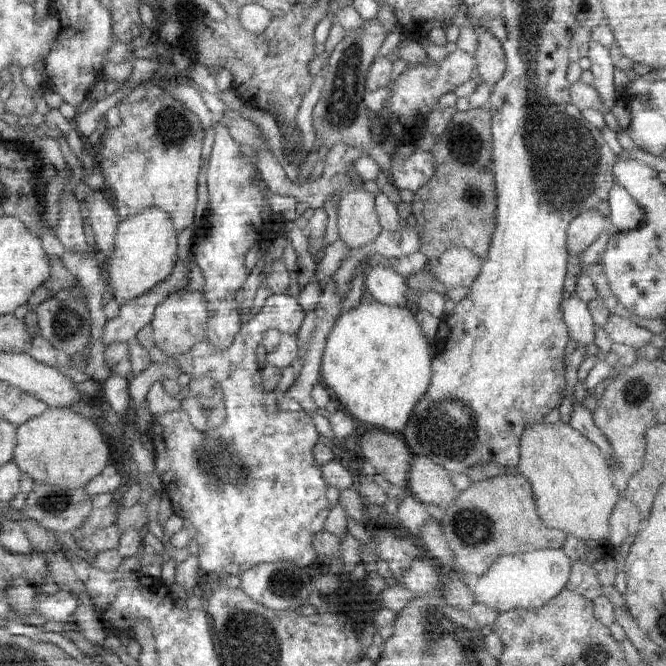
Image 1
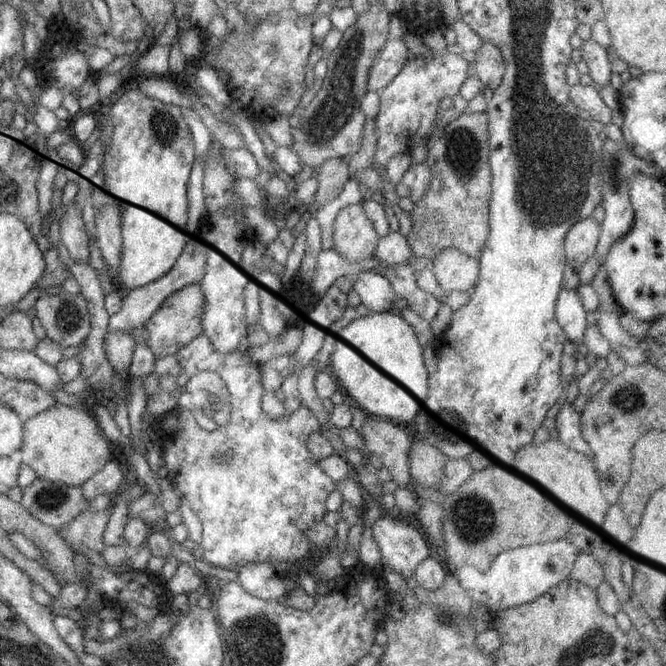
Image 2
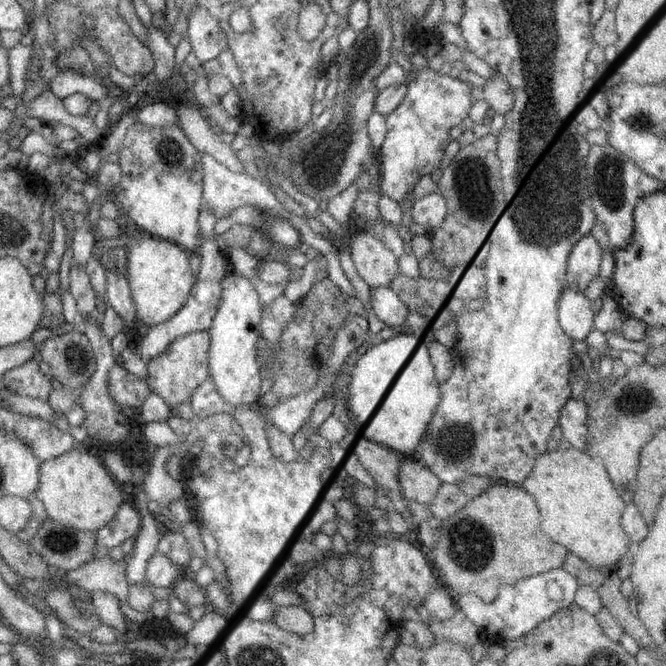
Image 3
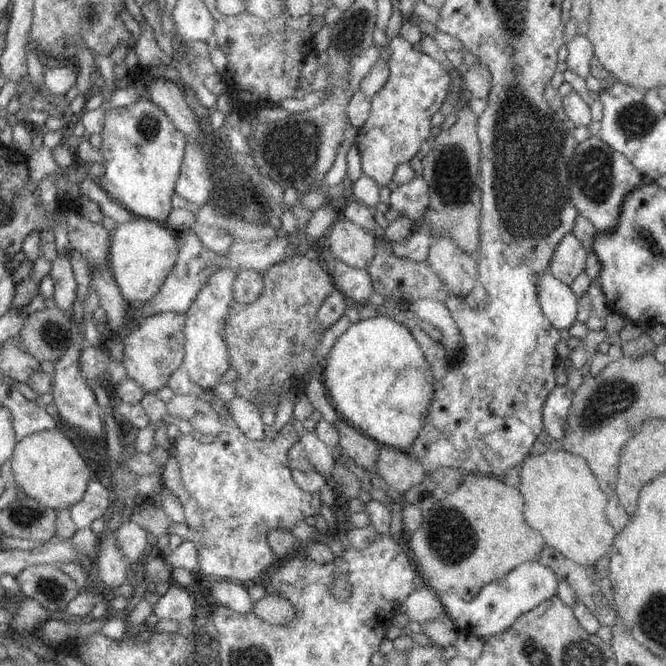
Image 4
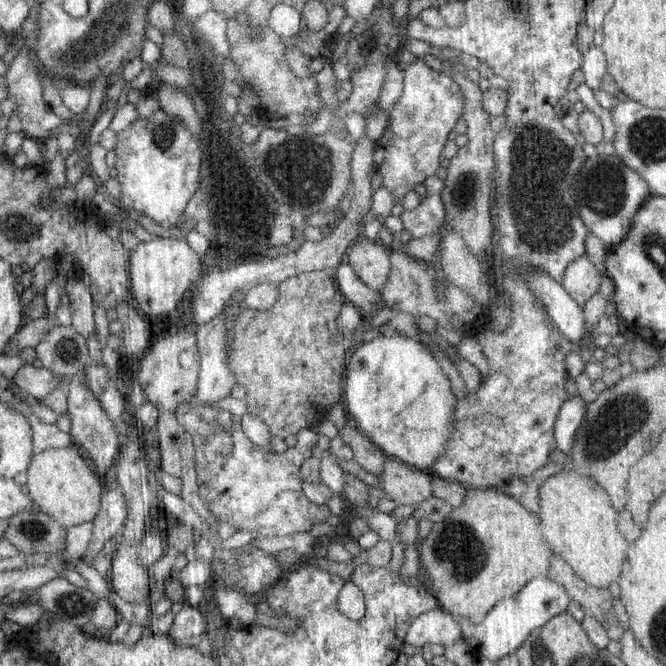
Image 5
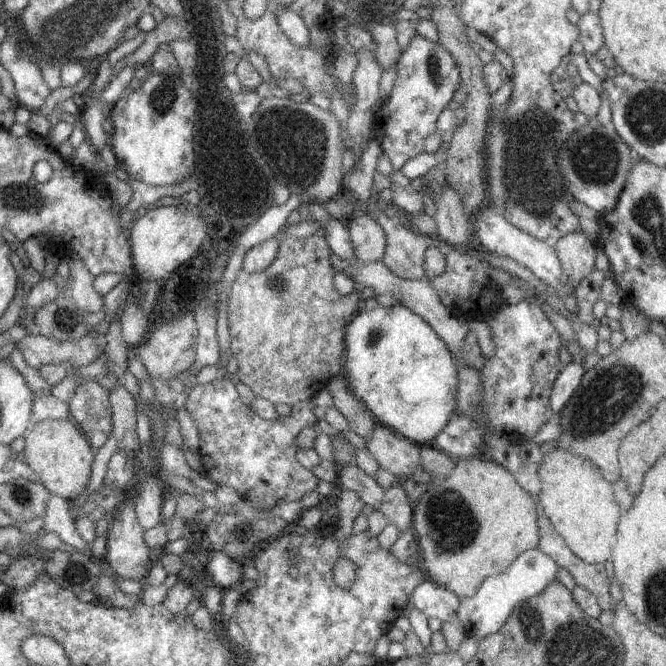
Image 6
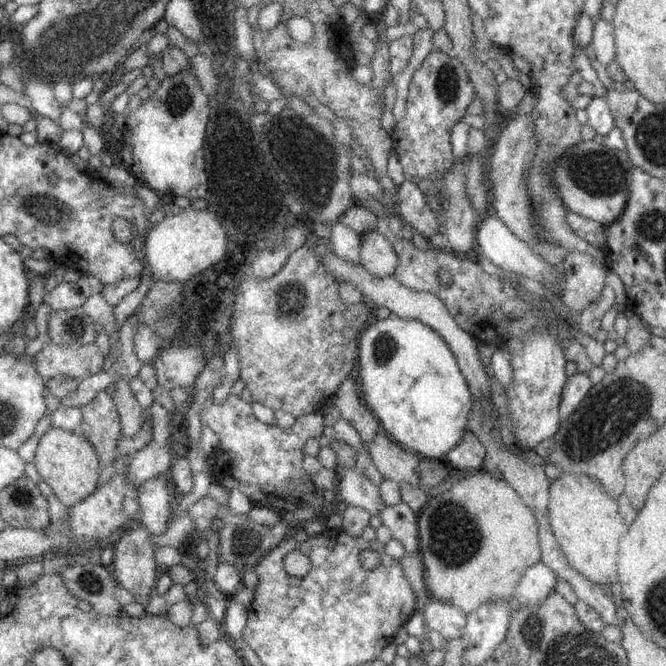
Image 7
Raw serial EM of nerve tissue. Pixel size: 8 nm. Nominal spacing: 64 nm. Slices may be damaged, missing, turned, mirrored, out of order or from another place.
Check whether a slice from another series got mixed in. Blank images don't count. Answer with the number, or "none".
none

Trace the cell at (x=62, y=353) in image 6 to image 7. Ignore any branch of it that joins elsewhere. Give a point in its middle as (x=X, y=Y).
(x=81, y=361)

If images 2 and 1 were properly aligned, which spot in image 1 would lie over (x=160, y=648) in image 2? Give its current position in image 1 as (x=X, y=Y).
(x=158, y=651)

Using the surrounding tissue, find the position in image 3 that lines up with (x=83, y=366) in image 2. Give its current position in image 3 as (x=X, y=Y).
(x=94, y=409)

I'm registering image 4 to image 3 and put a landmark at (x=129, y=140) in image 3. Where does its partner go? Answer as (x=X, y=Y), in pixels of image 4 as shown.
(x=111, y=119)

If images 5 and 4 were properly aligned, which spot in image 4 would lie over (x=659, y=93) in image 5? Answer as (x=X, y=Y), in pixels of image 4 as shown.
(x=643, y=76)

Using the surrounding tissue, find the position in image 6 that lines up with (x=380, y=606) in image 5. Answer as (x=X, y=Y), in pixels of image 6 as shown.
(x=375, y=577)

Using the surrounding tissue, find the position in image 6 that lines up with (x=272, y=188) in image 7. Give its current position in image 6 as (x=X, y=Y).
(x=260, y=177)

